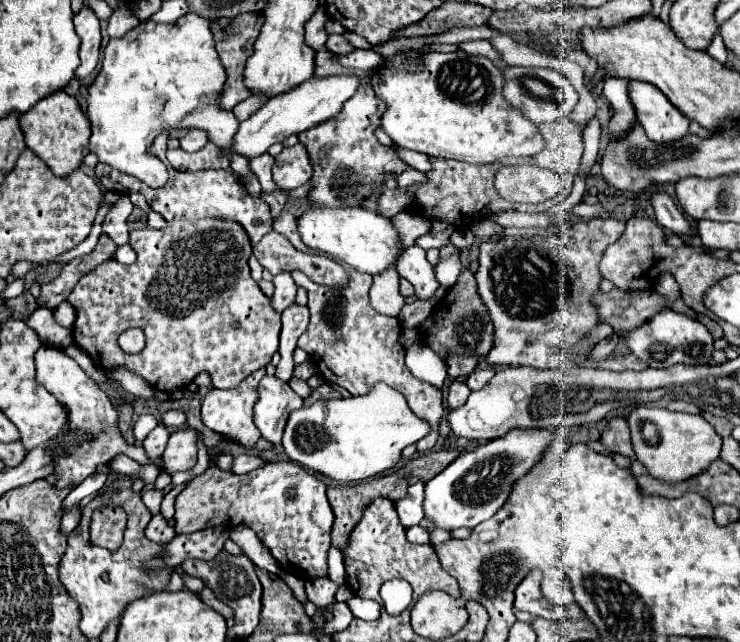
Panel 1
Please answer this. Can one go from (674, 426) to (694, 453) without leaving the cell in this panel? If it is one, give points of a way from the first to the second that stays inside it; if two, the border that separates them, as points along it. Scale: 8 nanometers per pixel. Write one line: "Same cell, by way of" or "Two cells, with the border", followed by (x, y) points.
Same cell, by way of (678, 442)

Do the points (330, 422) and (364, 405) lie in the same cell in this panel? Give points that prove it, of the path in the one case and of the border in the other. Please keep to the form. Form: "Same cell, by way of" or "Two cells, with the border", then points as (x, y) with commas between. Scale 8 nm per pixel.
Same cell, by way of (346, 417)

